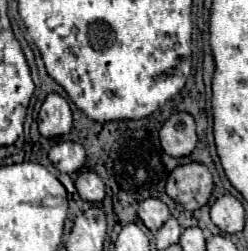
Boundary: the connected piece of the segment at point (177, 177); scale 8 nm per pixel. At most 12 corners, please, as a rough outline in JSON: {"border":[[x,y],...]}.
{"border":[[201,163],[171,171],[165,191],[195,211],[209,201],[213,177]]}

